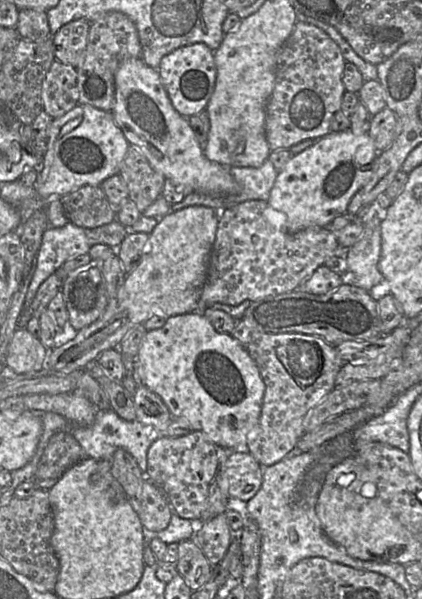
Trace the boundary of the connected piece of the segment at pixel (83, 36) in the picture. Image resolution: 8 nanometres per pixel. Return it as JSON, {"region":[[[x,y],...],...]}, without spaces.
{"region":[[[85,18],[72,20],[52,35],[55,59],[80,67],[84,61],[90,22]]]}

